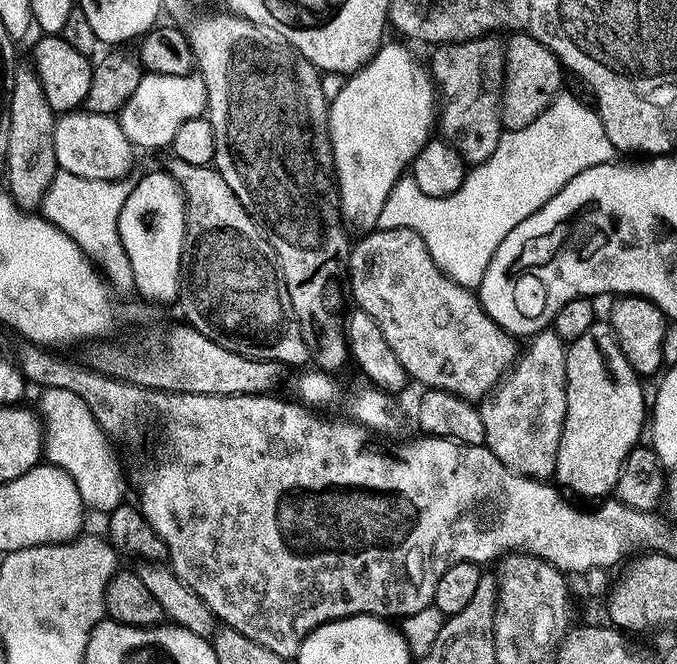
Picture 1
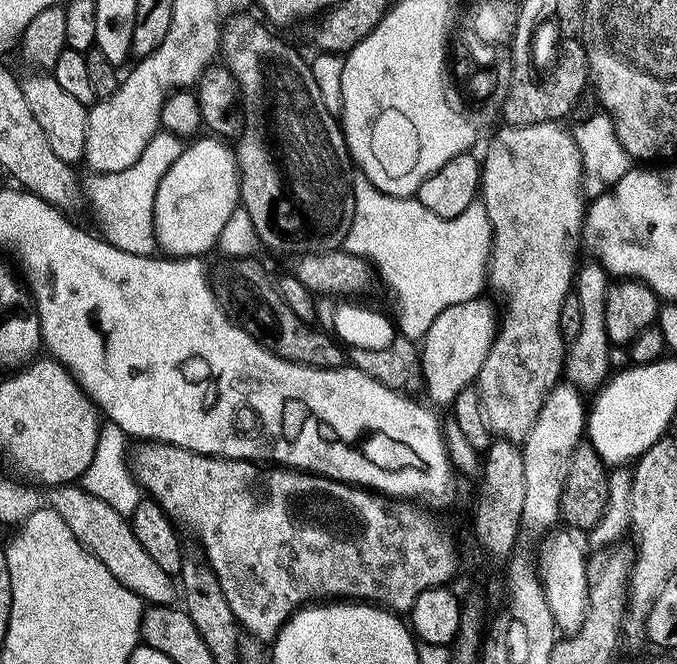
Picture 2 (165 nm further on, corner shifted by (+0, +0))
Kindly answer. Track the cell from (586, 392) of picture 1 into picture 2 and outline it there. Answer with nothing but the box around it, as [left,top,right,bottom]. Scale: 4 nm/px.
[563,262,614,394]

